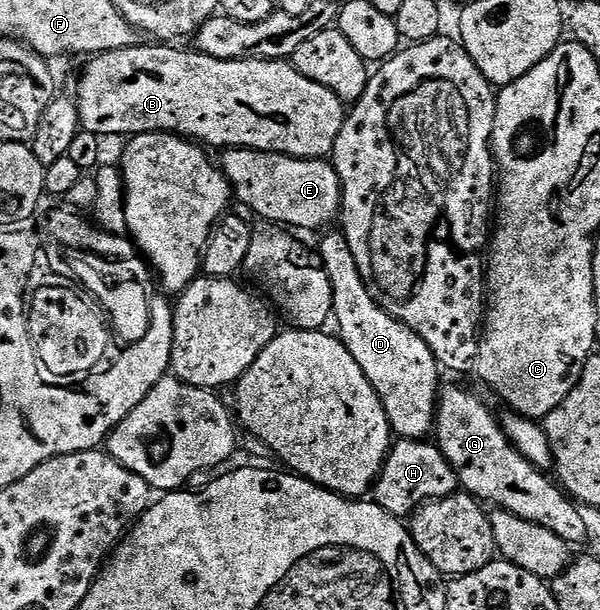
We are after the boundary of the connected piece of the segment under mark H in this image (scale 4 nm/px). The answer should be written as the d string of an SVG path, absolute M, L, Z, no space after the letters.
M396 439L383 464L383 471L375 482L373 500L390 516L407 518L418 512L424 504L455 495L459 487L459 475L434 443Z

